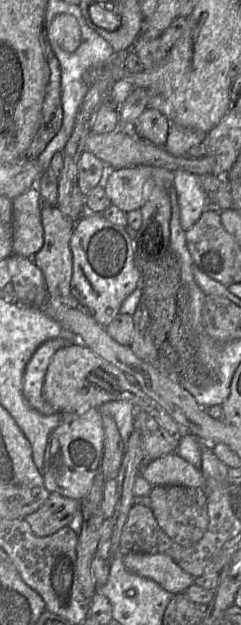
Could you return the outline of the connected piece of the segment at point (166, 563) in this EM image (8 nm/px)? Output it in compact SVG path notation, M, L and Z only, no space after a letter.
M127 552L123 563L129 572L155 581L172 594L185 592L194 583L195 578L165 554Z

